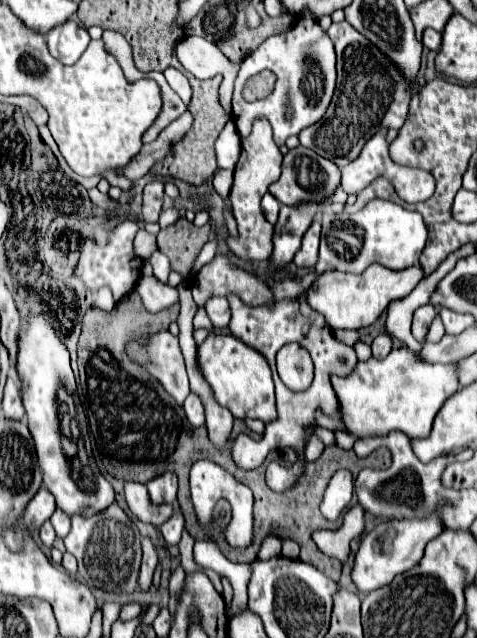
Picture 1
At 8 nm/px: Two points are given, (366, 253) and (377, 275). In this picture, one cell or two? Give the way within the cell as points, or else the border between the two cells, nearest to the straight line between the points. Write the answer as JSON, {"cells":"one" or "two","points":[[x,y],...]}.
{"cells":"two","points":[[320,275],[326,271],[333,270],[360,274],[374,263],[381,264],[381,266],[392,271],[403,271],[419,263]]}

